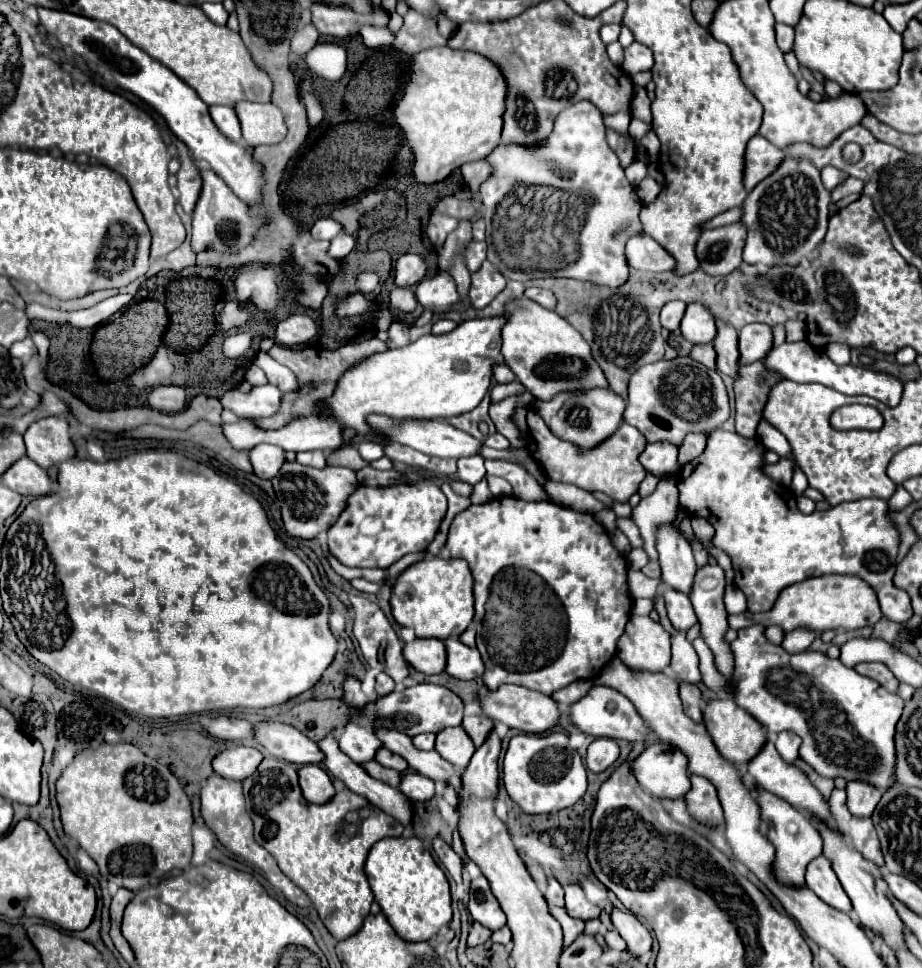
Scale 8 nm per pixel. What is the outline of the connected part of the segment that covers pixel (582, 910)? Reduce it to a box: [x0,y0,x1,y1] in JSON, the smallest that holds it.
[564,885,600,921]

